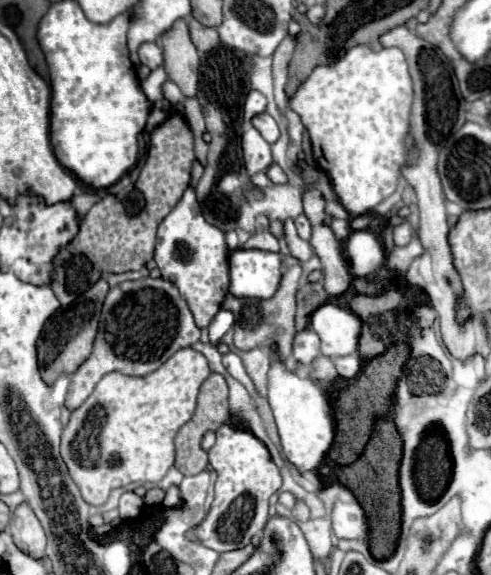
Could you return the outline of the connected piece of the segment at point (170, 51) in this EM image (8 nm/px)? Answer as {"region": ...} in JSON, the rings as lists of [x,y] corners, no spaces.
{"region":[[[184,19],[176,21],[174,27],[160,37],[160,45],[164,49],[164,69],[168,79],[180,87],[184,97],[196,97],[200,57],[190,41],[188,23]]]}

